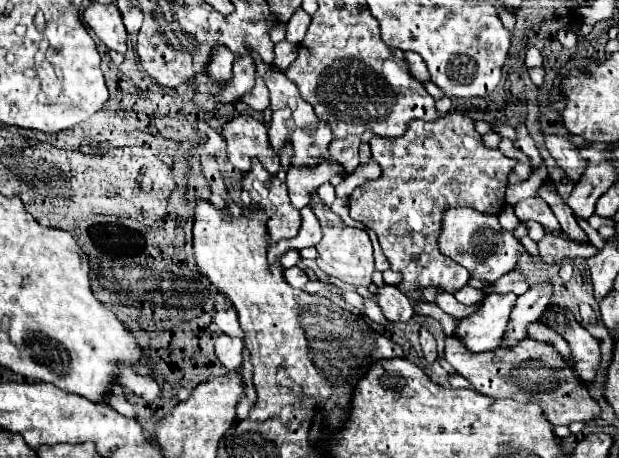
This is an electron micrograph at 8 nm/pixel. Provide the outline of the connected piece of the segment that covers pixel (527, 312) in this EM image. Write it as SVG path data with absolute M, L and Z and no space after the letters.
M548 282L534 284L526 294L518 296L500 348L504 350L514 348L518 342L528 338L528 326L532 322L538 322L542 312L550 306L550 296L552 296L552 284Z

